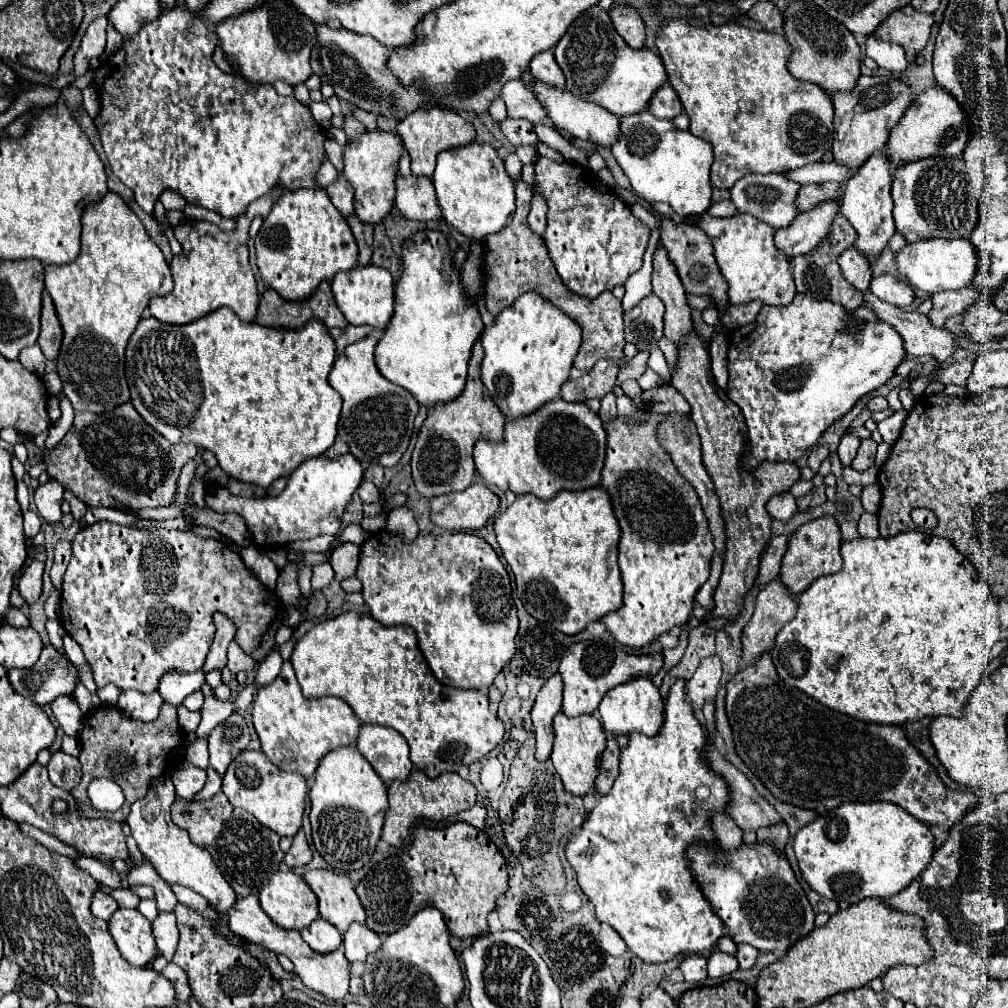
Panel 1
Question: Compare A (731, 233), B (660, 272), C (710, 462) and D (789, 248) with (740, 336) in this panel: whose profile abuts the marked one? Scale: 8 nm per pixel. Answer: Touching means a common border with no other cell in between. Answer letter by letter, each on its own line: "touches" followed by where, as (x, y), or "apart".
A: touches (781, 305)
B: apart
C: touches (746, 439)
D: apart

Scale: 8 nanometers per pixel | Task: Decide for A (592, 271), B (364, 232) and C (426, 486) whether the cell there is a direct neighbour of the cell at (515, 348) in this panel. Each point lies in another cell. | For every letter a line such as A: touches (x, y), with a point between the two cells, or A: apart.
A: apart
B: apart
C: touches (484, 383)

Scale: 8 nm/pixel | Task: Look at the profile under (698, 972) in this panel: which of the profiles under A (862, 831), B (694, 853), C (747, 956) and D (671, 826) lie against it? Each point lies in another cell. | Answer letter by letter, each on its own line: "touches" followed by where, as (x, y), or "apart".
A: apart
B: apart
C: apart
D: touches (694, 953)

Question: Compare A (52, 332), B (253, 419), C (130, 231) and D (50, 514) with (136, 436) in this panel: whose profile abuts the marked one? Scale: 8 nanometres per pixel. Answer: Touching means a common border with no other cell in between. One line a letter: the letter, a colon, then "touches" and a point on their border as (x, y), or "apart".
A: apart
B: touches (157, 430)
C: touches (102, 412)
D: touches (57, 481)

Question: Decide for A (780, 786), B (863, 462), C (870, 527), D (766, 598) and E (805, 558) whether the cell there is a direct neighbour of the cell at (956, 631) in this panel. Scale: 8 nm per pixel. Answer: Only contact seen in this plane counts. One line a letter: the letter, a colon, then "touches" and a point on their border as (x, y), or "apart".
A: touches (823, 704)
B: apart
C: touches (868, 537)
D: touches (784, 625)
E: touches (825, 574)

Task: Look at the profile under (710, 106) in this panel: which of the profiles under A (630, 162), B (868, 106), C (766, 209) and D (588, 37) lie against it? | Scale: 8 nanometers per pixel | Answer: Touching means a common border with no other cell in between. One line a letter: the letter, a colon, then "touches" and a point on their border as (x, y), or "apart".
A: touches (713, 152)
B: touches (833, 122)
C: touches (756, 173)
D: touches (664, 66)

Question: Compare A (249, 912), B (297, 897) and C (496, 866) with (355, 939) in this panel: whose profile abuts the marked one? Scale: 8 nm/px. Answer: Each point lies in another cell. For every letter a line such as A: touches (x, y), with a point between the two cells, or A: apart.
A: touches (344, 954)
B: apart
C: touches (373, 930)

